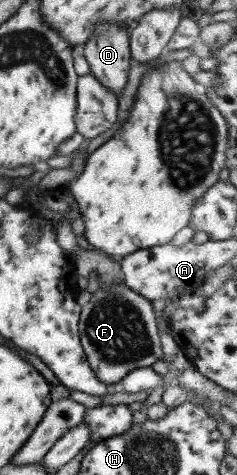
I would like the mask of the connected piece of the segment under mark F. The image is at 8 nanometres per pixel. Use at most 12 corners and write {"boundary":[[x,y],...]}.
{"boundary":[[105,285],[77,328],[99,381],[164,356],[150,300]]}

